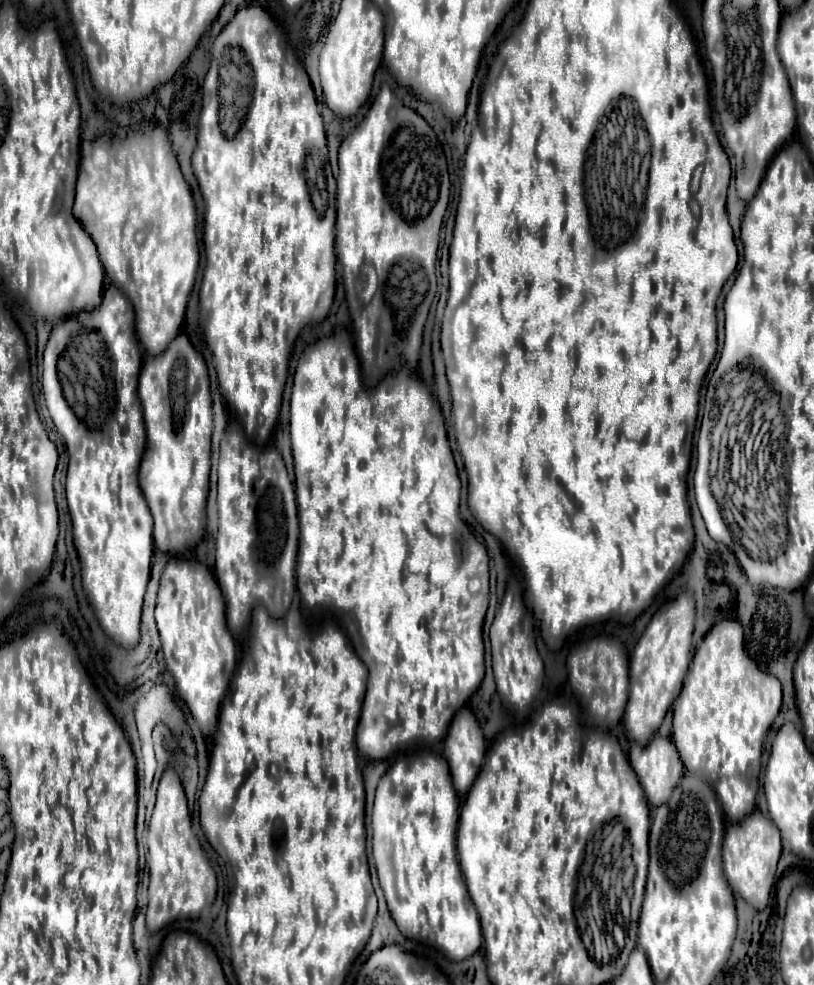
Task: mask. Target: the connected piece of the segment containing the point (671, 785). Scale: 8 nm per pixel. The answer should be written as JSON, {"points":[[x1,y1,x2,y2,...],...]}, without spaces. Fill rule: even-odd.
{"points":[[652,738,652,742,646,748,640,746,630,746,630,766,636,772,636,778,644,790,644,798,648,806,658,808,664,802,670,800,672,790,678,786,680,778,684,776,684,766,680,762,678,750,670,738]]}

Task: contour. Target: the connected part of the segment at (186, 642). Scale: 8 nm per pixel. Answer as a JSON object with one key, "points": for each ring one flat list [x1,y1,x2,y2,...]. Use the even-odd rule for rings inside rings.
{"points":[[170,560,164,574,162,584,158,592,158,604,156,604,156,628,162,642,162,652,166,660,166,668,174,676,178,696,186,702,192,718,196,720,198,728,202,730,204,738,208,738,216,724,218,724,218,710,220,702,226,694,226,688,230,684,230,678,236,668,236,646,232,640,232,634,224,626,224,600,222,594,214,582,212,572,200,564,200,562,188,562,188,560]]}

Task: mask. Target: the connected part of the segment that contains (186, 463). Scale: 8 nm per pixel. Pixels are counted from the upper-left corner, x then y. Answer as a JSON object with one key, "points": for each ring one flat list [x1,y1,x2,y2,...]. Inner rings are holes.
{"points":[[186,334,176,336,164,354,144,362,138,396,146,426,146,448,138,480,154,516,154,550,196,548,206,532,212,400,204,356,190,344]]}

